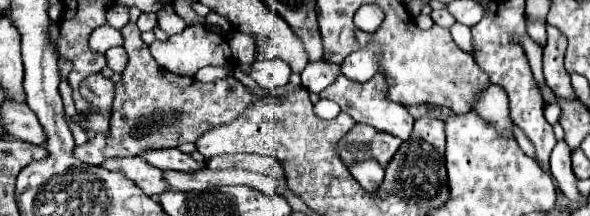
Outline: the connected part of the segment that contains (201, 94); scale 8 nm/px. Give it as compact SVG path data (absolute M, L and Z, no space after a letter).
M125 24L121 36L129 62L121 82L115 84L111 130L107 138L91 136L85 146L75 148L75 156L85 164L99 166L111 156L137 156L141 150L149 148L177 148L185 142L197 142L207 130L233 122L253 102L263 100L263 96L251 94L233 76L215 82L199 82L165 70L151 56L149 46L141 40L141 32L135 24Z

